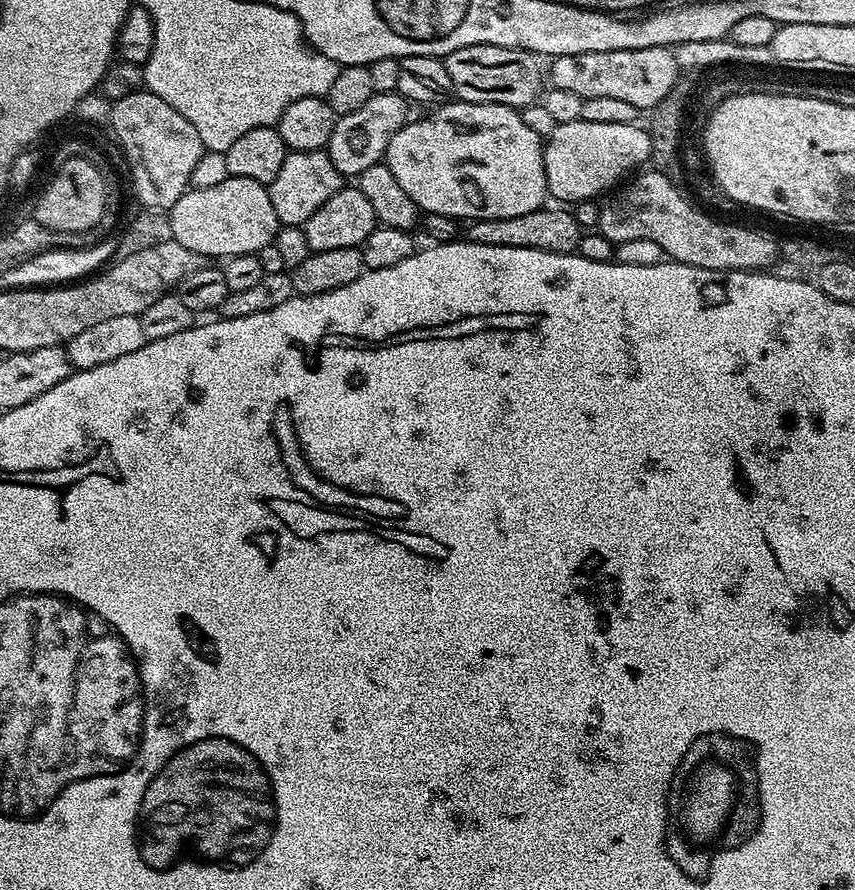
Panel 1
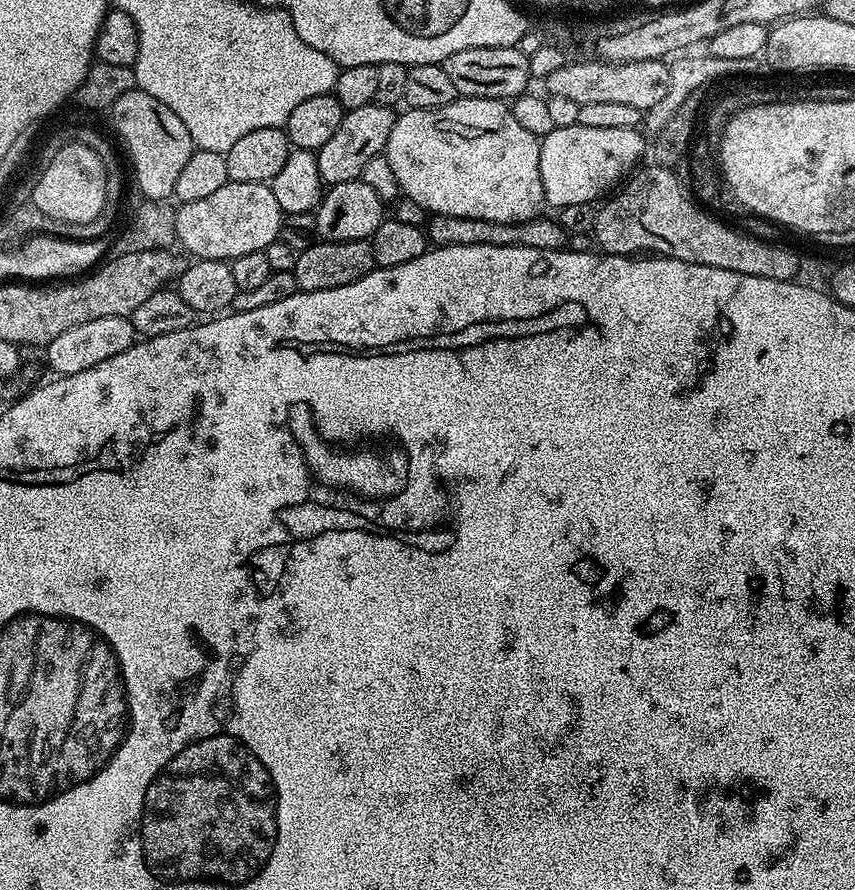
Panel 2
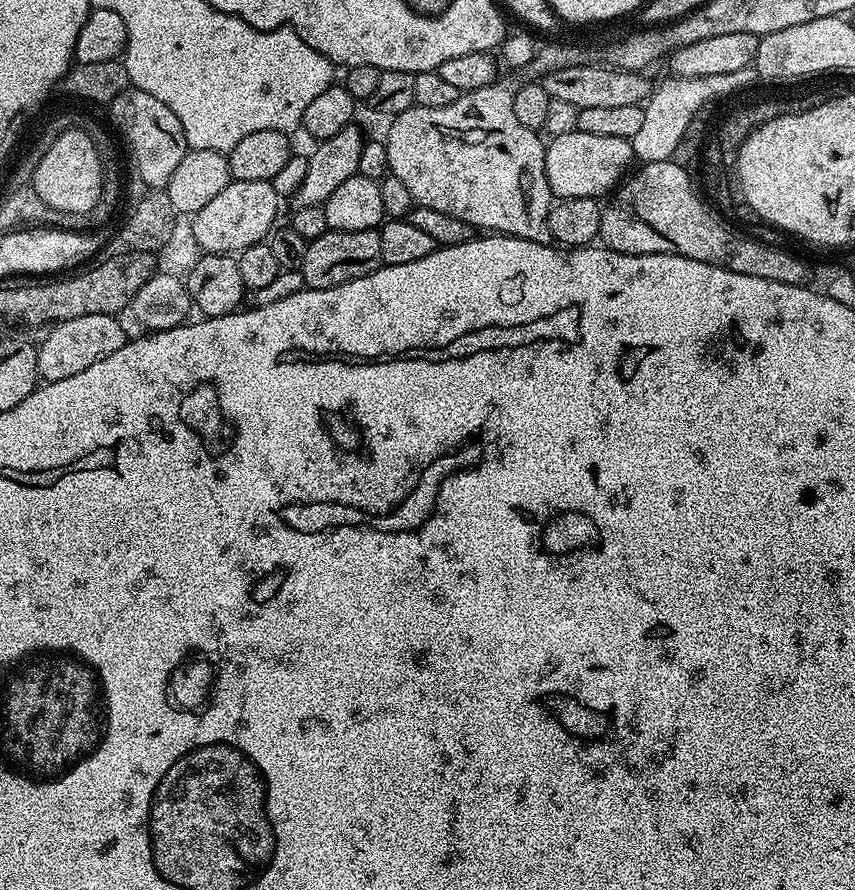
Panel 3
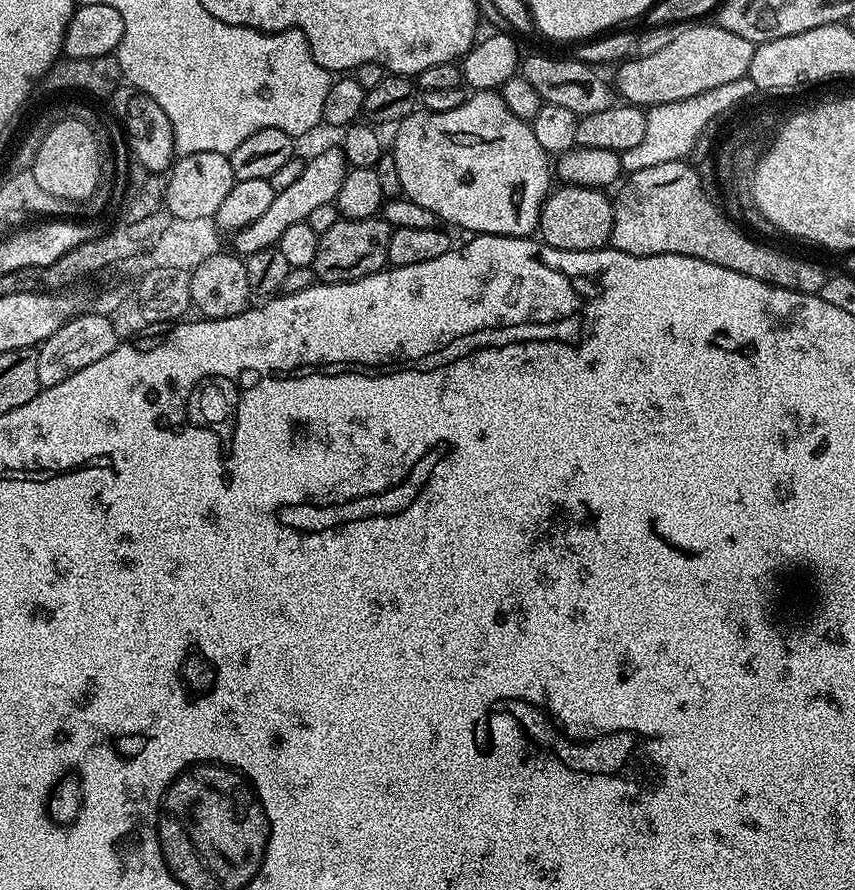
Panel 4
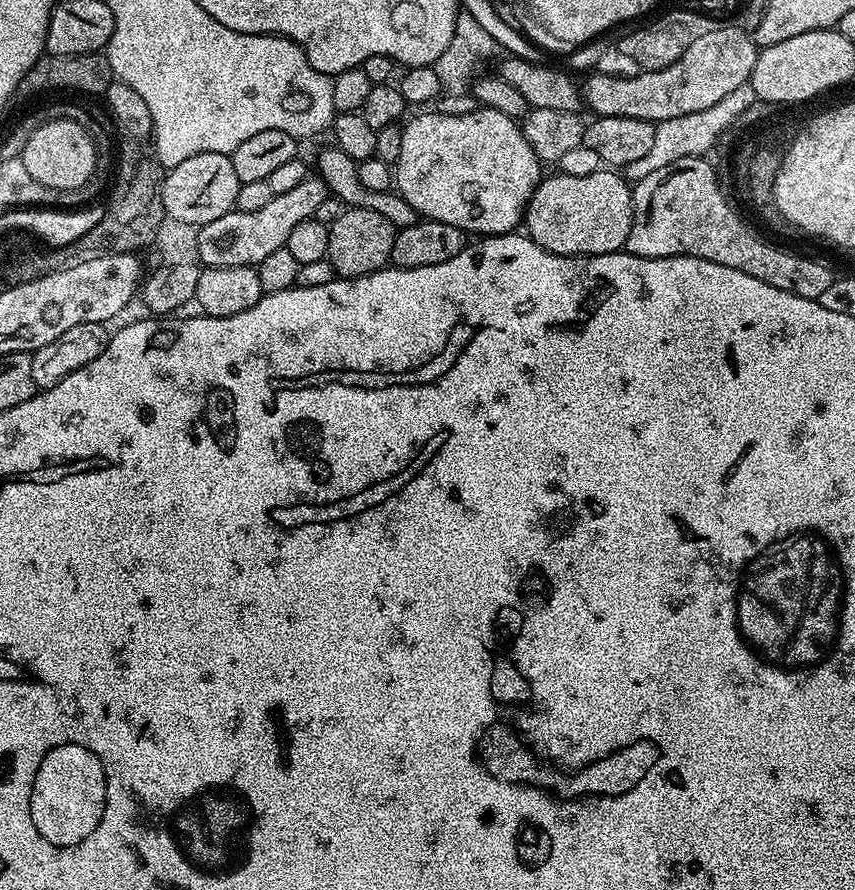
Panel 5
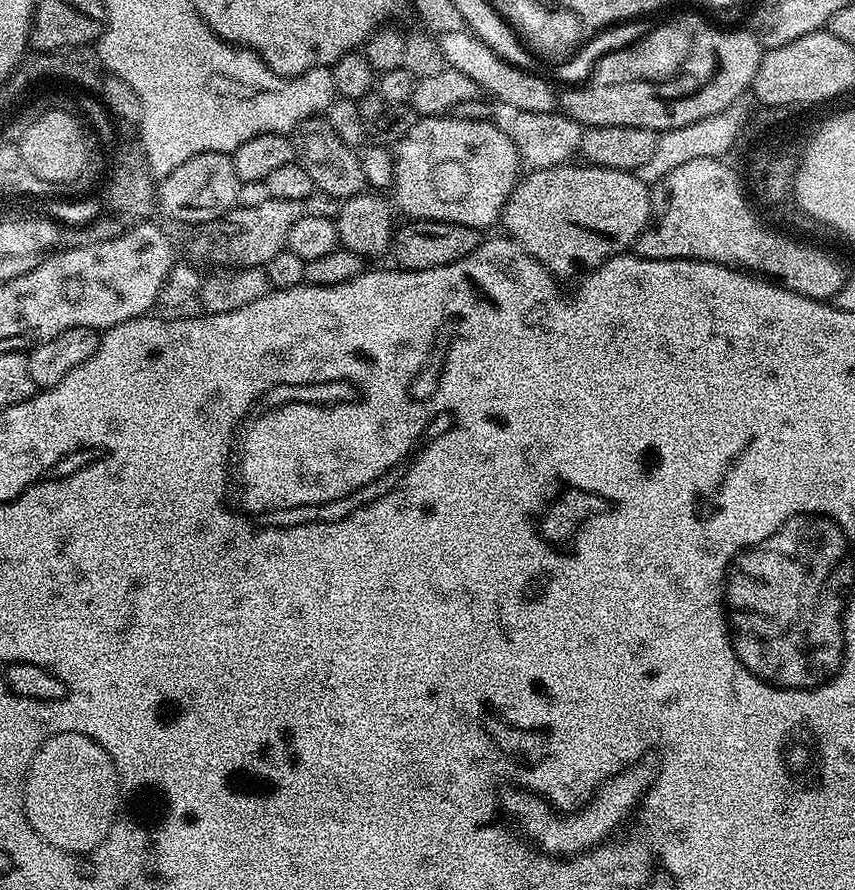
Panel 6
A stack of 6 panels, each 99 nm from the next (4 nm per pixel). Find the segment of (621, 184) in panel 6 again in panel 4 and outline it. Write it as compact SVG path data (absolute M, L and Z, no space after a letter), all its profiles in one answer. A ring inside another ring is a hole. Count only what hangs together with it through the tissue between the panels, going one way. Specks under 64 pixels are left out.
M565 183L562 188L549 191L540 207L538 236L543 243L558 250L594 250L603 248L611 241L614 226L613 197L608 192Z

